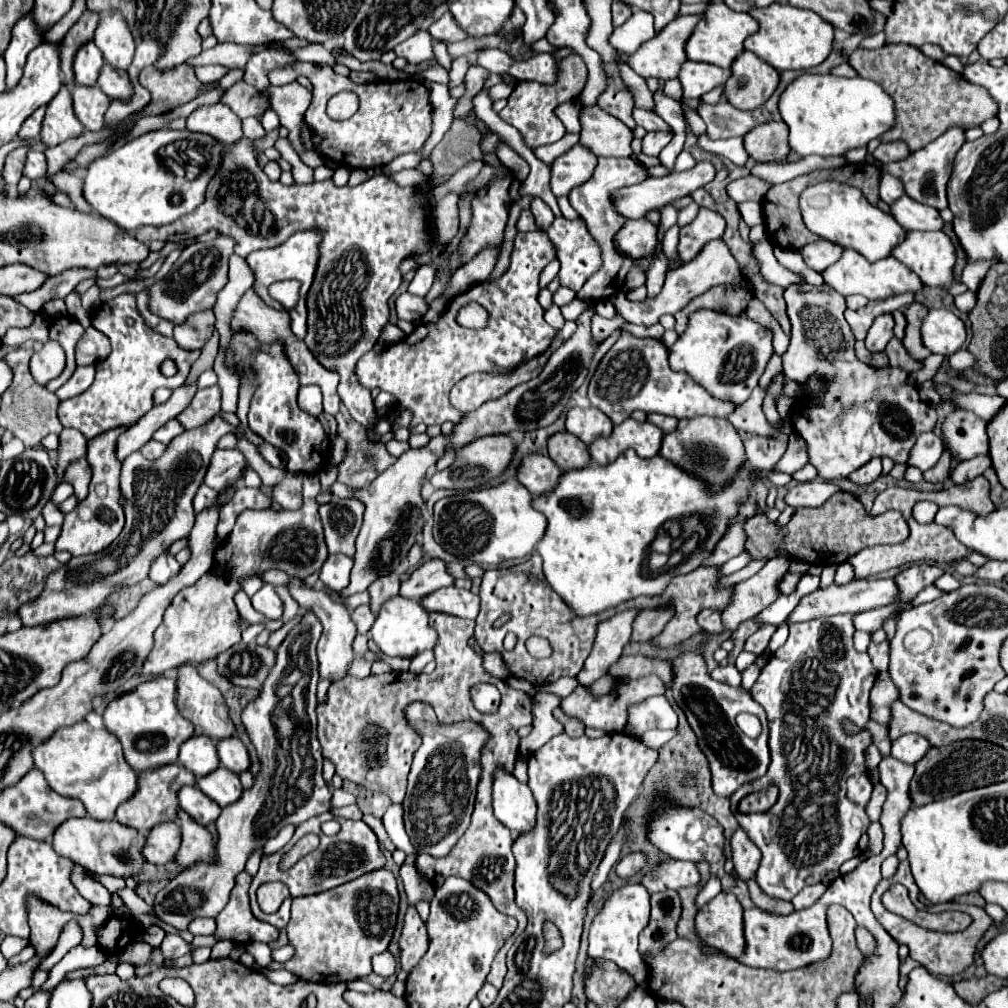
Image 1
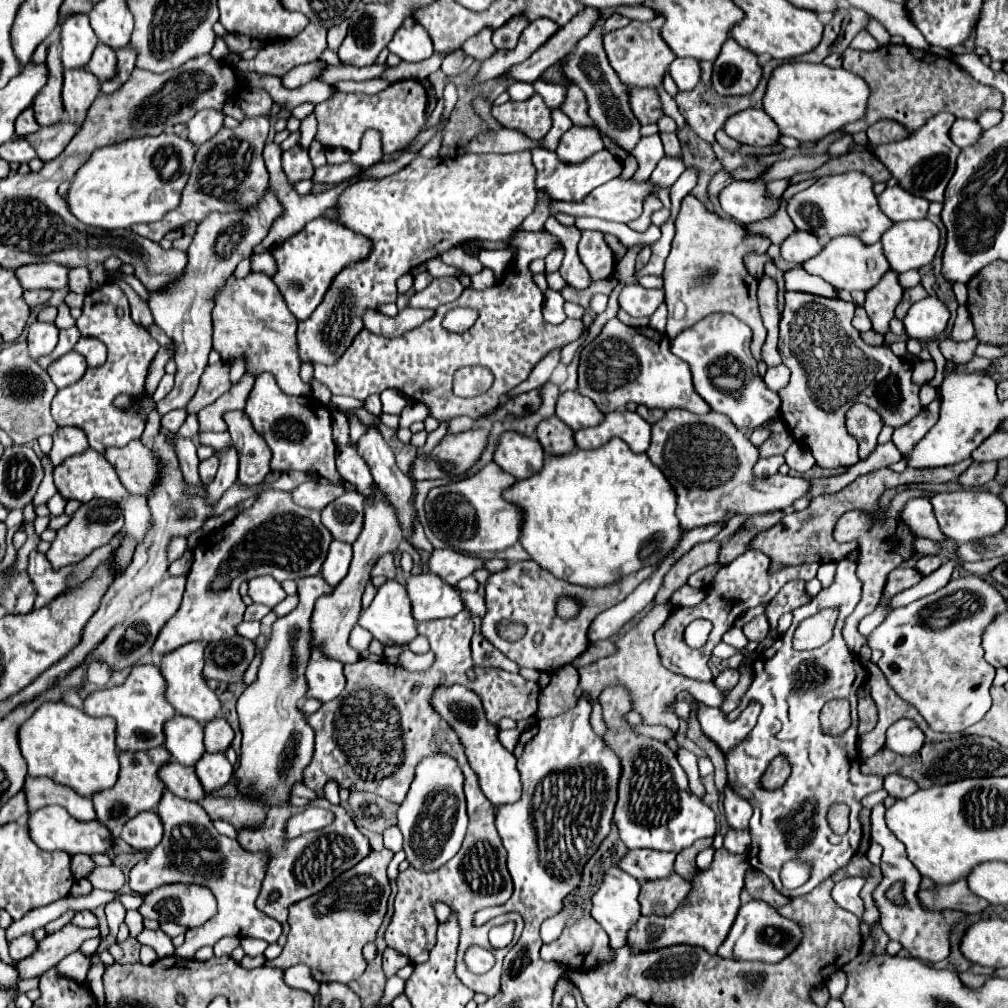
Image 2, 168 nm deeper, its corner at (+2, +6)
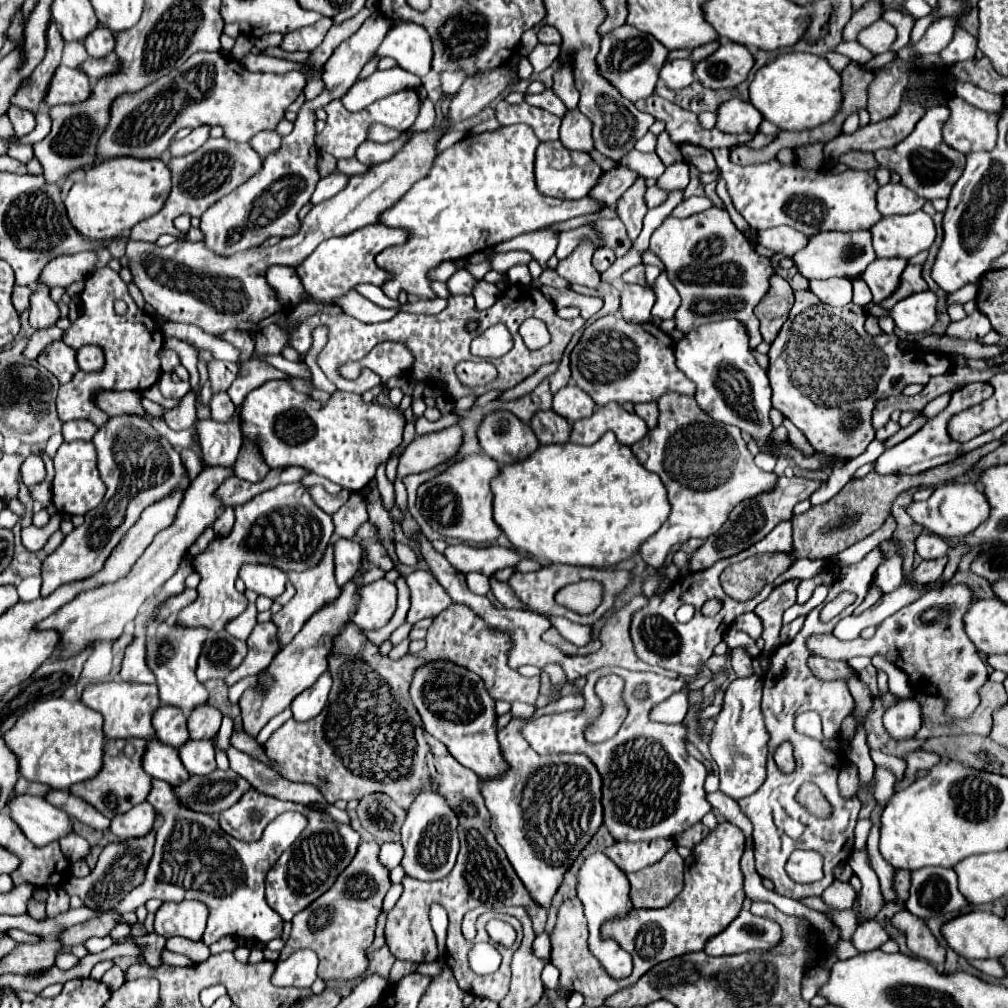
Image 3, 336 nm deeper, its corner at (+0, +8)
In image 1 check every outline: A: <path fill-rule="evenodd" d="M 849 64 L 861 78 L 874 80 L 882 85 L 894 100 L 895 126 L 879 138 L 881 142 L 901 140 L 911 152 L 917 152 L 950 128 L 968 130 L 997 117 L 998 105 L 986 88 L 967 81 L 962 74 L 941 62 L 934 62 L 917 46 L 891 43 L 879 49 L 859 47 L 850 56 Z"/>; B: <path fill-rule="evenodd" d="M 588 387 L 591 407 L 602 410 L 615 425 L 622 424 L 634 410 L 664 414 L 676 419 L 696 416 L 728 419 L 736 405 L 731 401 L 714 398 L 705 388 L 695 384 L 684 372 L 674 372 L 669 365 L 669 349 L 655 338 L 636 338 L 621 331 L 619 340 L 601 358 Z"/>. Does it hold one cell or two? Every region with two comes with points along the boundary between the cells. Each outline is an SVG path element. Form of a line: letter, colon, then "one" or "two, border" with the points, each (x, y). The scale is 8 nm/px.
A: one
B: one

